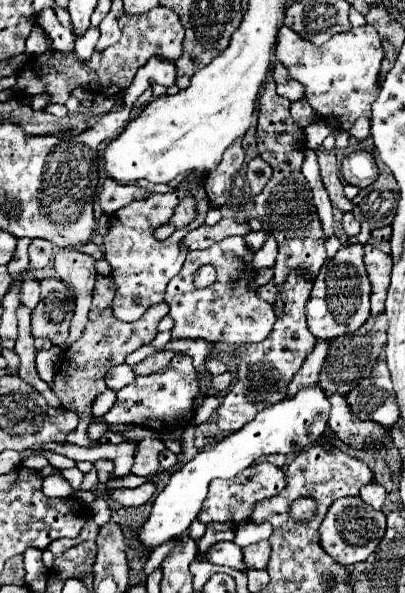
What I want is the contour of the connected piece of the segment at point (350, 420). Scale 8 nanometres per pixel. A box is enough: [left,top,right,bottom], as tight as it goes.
[328,394,384,448]

